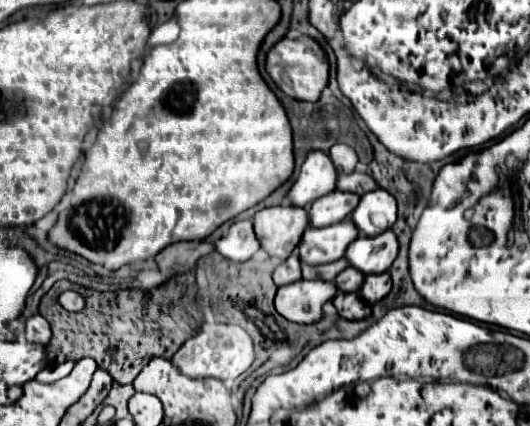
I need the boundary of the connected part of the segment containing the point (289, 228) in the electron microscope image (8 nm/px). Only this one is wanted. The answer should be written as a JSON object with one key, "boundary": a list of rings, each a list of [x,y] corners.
{"boundary":[[[277,205],[257,211],[253,217],[253,225],[261,249],[265,249],[271,257],[279,257],[281,261],[285,261],[307,229],[309,217],[301,207]]]}

